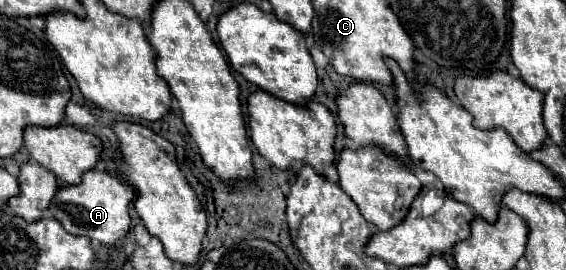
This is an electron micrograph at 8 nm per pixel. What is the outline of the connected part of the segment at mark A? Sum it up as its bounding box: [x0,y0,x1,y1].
[50,169,134,245]

